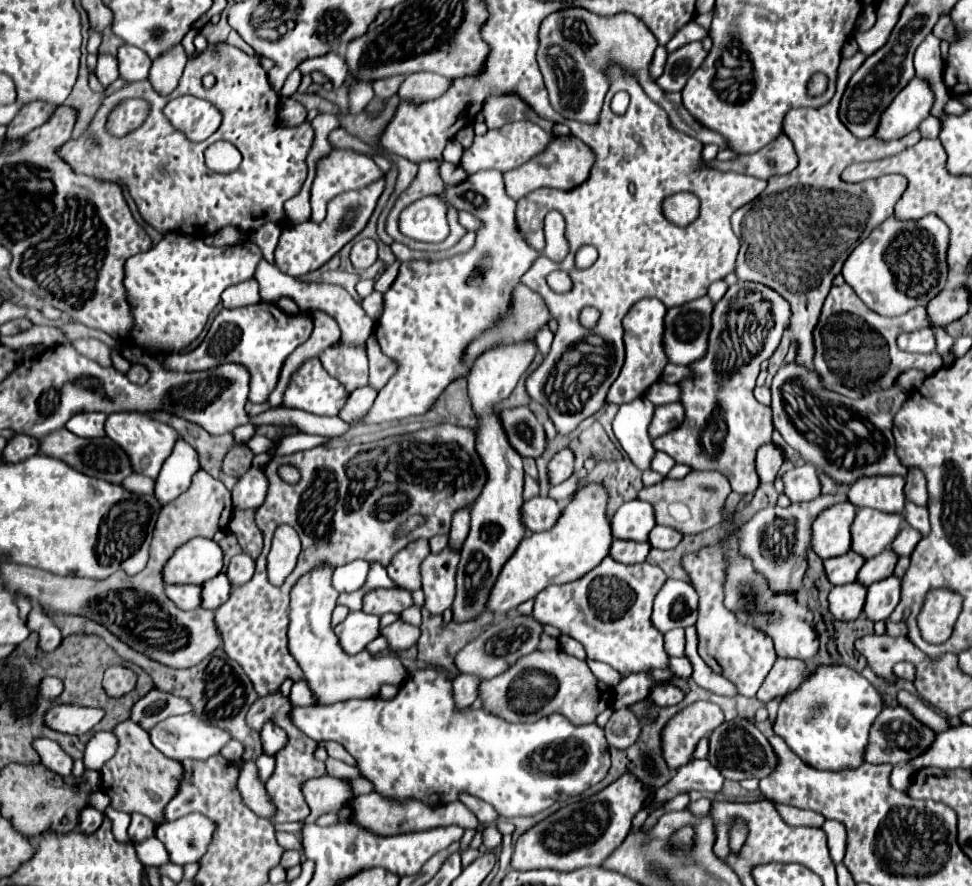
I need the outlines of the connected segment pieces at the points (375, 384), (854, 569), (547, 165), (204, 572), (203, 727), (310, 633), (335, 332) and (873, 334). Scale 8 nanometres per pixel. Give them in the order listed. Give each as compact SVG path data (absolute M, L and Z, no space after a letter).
M373 333L366 345L369 360L368 385L372 389L380 391L388 383L388 379L392 377L392 373L396 371L396 365L392 361L388 361L388 357L382 353L376 336Z
M848 551L840 557L826 559L824 567L826 567L826 575L832 585L844 585L844 583L856 581L856 575L864 563L866 563L866 559L860 553Z
M556 137L550 145L550 149L546 149L544 153L536 155L532 161L528 161L528 165L522 165L520 169L508 171L504 173L504 183L506 183L506 191L512 199L520 199L526 197L528 193L548 187L548 189L574 189L578 185L582 185L588 177L590 171L596 163L596 153L584 145L584 141L580 141L578 137Z
M194 537L184 543L166 563L166 583L204 583L222 571L224 553L220 545L206 537Z
M194 713L188 715L178 715L178 717L168 717L164 721L160 721L158 725L154 725L150 731L150 741L152 745L164 753L170 759L176 761L184 761L184 759L208 759L210 755L220 753L220 749L232 739L232 735L226 729L220 729L200 717L196 717Z
M320 565L310 573L302 575L290 591L290 627L288 627L288 649L296 663L304 671L304 679L318 697L322 705L346 699L376 697L384 683L400 685L408 675L404 665L396 655L370 655L360 651L358 655L348 655L330 627L330 615L336 607L338 591L332 587L332 565Z
M312 313L312 321L314 321L314 331L310 335L310 339L300 345L300 349L294 349L288 357L288 361L284 361L284 369L280 373L280 381L274 389L274 393L270 393L268 403L272 407L282 405L284 399L284 391L288 389L288 383L292 379L292 375L308 361L308 359L318 359L320 353L324 349L328 349L330 345L334 345L340 339L340 327L336 325L336 321L332 321L332 317L328 317L326 313Z
M844 283L842 287L832 287L814 333L816 341L814 363L824 389L856 399L878 387L880 389L892 387L900 373L908 369L920 369L926 375L936 373L942 367L940 355L936 351L930 355L904 353L896 345L896 337L900 333L910 333L926 327L932 327L926 309L916 307L912 309L912 313L904 317L880 317L878 313L872 313L860 301L860 297L856 297L850 285Z

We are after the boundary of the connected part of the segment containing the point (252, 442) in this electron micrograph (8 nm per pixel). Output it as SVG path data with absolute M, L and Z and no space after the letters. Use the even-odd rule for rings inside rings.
M254 435L244 445L256 455L256 453L266 453L272 447L272 441L268 437L264 437L264 435Z

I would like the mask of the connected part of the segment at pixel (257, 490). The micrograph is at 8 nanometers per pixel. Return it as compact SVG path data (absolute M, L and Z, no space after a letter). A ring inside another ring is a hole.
M252 467L244 473L244 477L238 479L238 483L232 489L234 509L260 507L264 503L266 493L268 493L268 479L264 477L264 471Z

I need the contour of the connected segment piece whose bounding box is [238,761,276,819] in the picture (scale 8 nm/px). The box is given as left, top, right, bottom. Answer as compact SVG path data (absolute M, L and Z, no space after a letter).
M242 761L240 769L240 779L238 779L238 789L242 793L244 803L260 817L268 819L276 813L274 805L270 803L270 795L264 787L264 783L258 777L258 767L254 761Z

